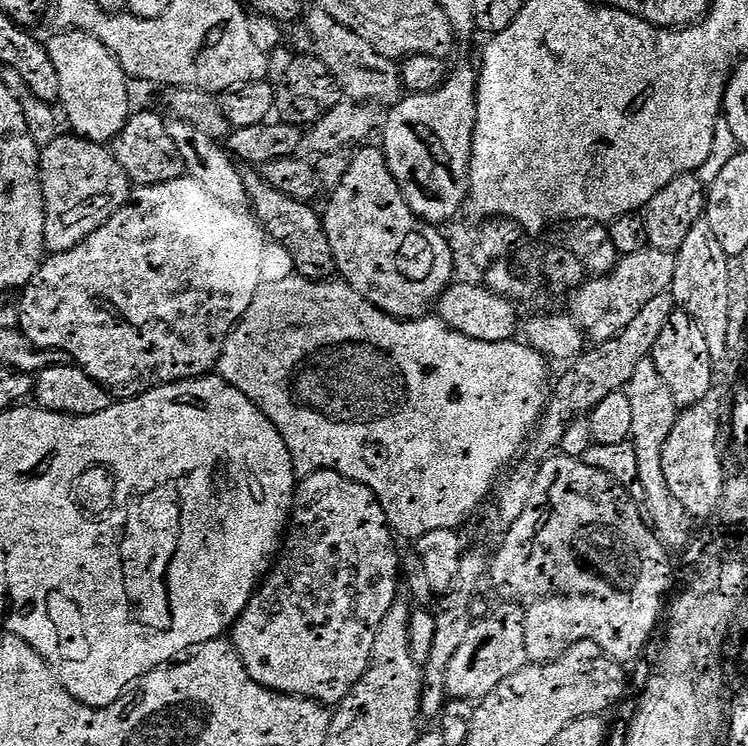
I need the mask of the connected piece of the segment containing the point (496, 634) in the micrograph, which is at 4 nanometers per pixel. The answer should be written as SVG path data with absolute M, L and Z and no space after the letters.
M505 603L498 606L489 616L477 619L469 628L469 633L463 639L450 659L446 670L446 682L443 691L453 700L479 702L491 694L510 674L528 667L530 661L526 654L524 641L524 613L515 603Z

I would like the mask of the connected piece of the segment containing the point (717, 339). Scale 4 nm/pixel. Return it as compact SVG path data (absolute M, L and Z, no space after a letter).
M693 226L688 231L680 248L674 253L673 280L670 287L670 296L681 309L696 322L696 327L704 335L704 345L709 353L716 355L725 349L725 332L728 329L732 280L730 264L723 252L714 247L713 241L706 235L705 229Z

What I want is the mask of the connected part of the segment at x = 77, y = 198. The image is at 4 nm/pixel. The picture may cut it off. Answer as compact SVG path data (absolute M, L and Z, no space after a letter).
M75 134L57 135L43 145L40 154L40 189L44 195L44 247L49 253L65 252L78 246L130 199L130 181L122 166L103 144L95 144Z

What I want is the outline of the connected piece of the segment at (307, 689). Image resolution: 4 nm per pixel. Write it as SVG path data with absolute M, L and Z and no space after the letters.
M333 471L310 473L297 483L290 505L290 523L287 525L282 547L279 549L270 571L265 575L256 591L252 593L250 602L230 629L230 641L236 647L236 653L240 656L244 669L250 674L250 678L255 684L261 684L271 692L304 696L306 699L319 701L325 706L339 705L340 701L348 697L350 689L363 678L364 671L368 669L374 638L382 618L386 618L390 606L397 603L398 600L396 575L401 575L402 570L398 562L396 566L396 548L392 545L392 536L394 537L394 532L388 525L386 513L376 500L375 494L366 485Z

